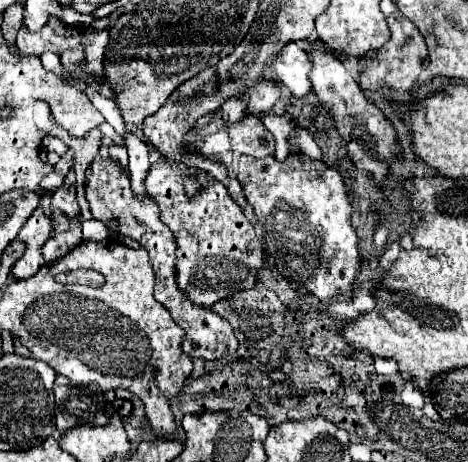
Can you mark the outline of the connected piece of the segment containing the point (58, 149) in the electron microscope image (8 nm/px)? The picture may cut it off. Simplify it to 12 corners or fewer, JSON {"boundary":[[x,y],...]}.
{"boundary":[[49,135],[43,140],[42,149],[61,156],[68,147],[59,138]]}

